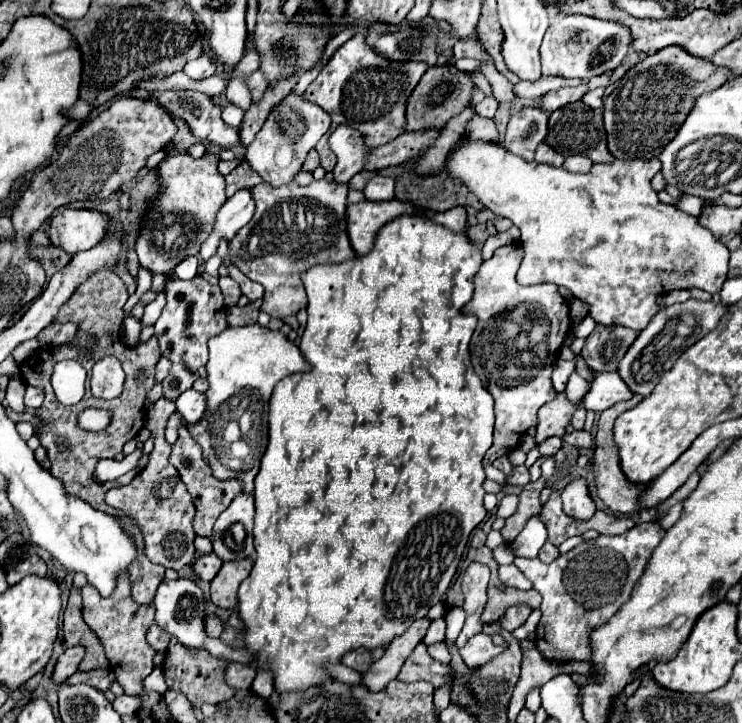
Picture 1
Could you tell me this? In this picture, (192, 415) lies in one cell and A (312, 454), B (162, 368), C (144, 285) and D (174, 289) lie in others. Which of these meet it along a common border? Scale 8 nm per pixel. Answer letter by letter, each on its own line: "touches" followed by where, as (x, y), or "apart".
A: apart
B: apart
C: apart
D: touches (183, 392)

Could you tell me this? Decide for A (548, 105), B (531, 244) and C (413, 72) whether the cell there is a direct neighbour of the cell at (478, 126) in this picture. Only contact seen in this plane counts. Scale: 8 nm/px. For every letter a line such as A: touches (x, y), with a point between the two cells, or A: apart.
A: apart
B: touches (483, 139)
C: apart

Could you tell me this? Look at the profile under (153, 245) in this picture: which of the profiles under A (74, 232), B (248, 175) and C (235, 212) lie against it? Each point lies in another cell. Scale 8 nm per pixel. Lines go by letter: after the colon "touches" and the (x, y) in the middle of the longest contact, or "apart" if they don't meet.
A: apart
B: touches (225, 187)
C: touches (215, 221)

